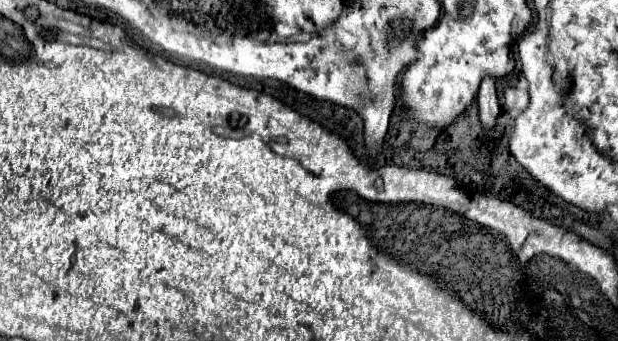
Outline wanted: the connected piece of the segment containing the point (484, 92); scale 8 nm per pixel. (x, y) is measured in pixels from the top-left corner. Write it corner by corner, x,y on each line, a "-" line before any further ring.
485,77
481,87
479,87
479,95
477,95
477,105
479,105
479,119
483,129
493,129
497,115
501,111
499,103
497,103
497,91
495,91
495,79

